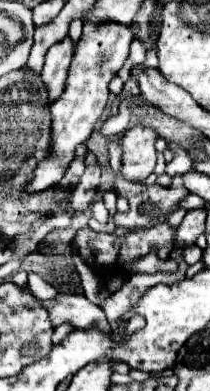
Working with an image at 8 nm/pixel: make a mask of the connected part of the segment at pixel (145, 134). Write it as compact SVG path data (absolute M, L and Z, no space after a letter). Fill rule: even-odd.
M136 125L128 129L122 137L122 175L128 181L144 181L156 165L156 149L154 143L158 133L152 127Z

